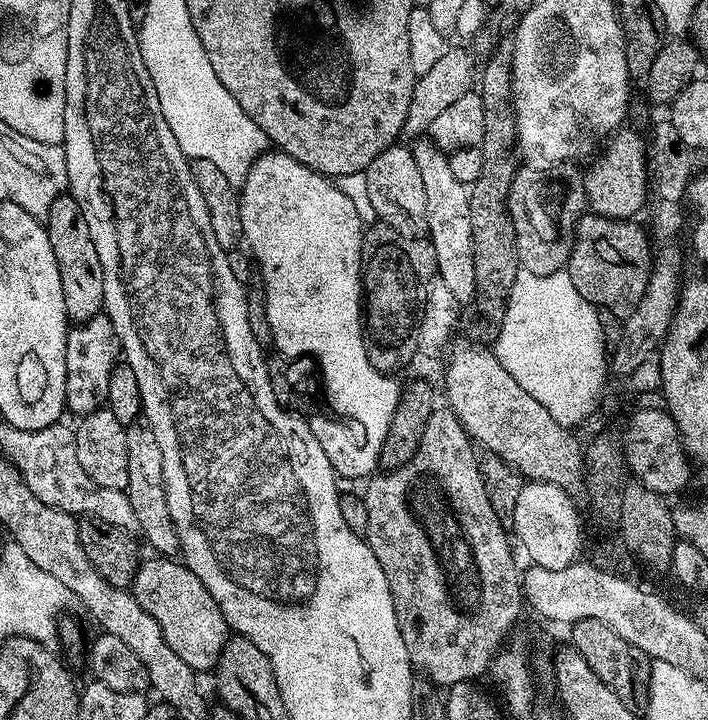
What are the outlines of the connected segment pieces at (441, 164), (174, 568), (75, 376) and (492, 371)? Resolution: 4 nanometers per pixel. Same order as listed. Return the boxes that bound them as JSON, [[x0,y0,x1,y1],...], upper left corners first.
[[411,138,476,302],[130,554,230,674],[66,314,121,417],[444,340,584,494]]

